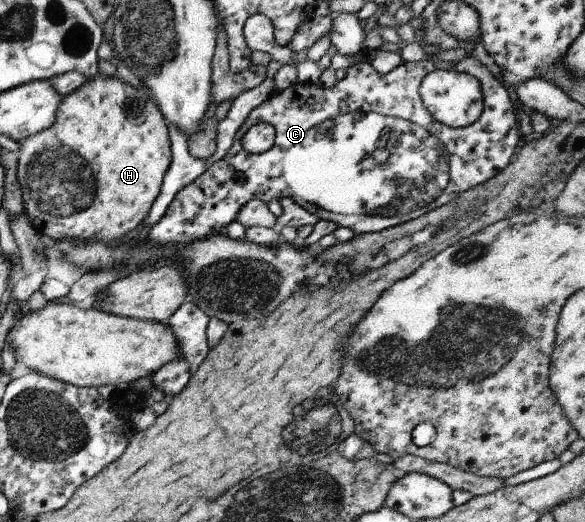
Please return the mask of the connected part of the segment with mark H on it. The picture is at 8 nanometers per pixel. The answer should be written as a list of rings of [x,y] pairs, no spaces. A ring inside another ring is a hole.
[[[97,73],[87,78],[77,89],[70,94],[64,95],[59,100],[58,109],[55,112],[53,123],[45,130],[39,131],[35,135],[30,135],[19,142],[18,162],[16,163],[17,183],[20,185],[21,197],[23,199],[24,211],[31,227],[40,237],[47,236],[52,240],[67,238],[68,240],[83,240],[84,242],[100,241],[107,243],[117,243],[135,226],[143,221],[147,215],[152,201],[157,197],[162,184],[162,177],[169,167],[171,161],[170,141],[164,117],[157,109],[153,99],[145,95],[145,91],[134,88],[123,83],[115,76],[102,76]]]

